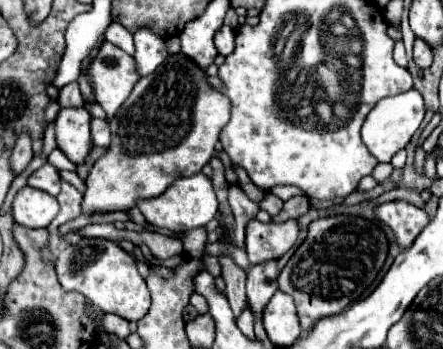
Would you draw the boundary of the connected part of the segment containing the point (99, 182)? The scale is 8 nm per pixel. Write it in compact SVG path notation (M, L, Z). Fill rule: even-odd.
M182 53L168 55L154 75L146 75L134 85L126 103L110 121L112 143L108 153L90 169L80 205L82 215L128 211L140 199L162 195L176 179L200 173L212 159L214 145L228 119L230 99L208 83L206 71Z

